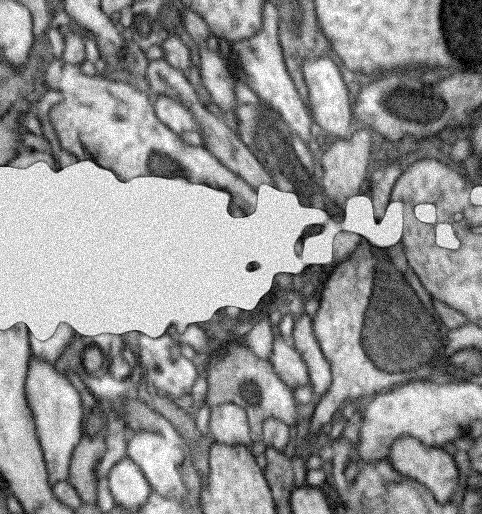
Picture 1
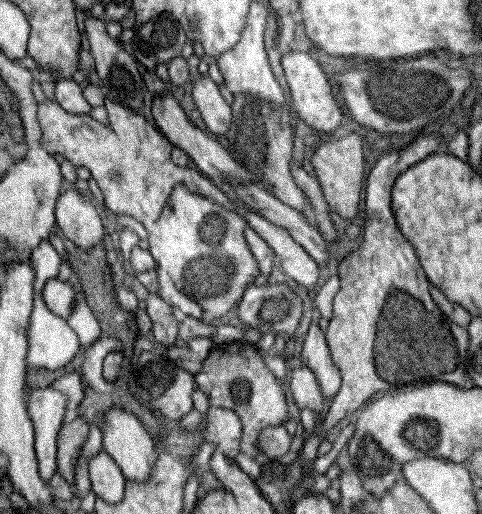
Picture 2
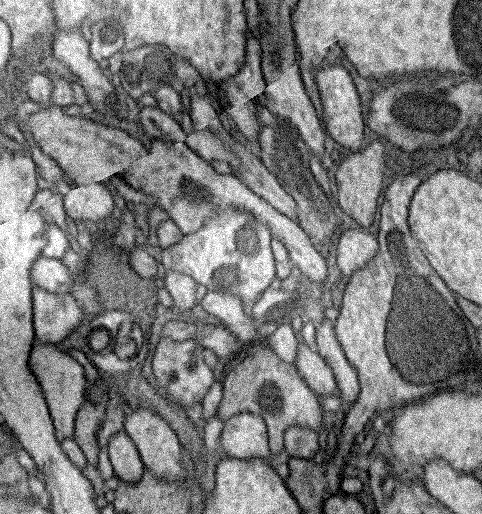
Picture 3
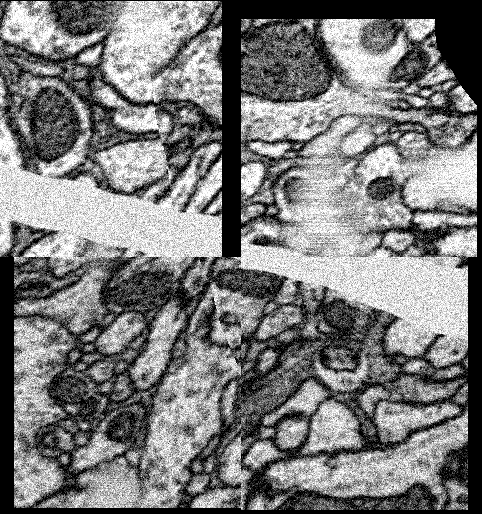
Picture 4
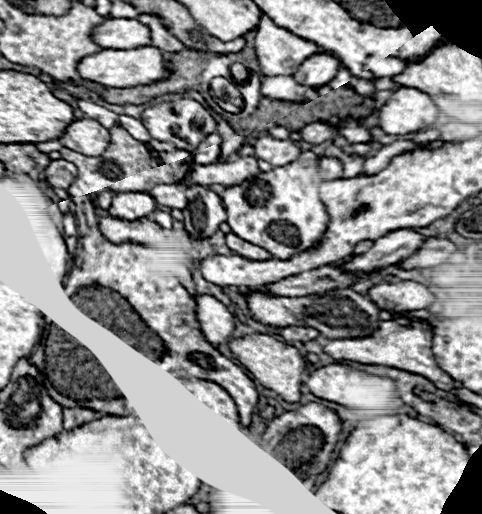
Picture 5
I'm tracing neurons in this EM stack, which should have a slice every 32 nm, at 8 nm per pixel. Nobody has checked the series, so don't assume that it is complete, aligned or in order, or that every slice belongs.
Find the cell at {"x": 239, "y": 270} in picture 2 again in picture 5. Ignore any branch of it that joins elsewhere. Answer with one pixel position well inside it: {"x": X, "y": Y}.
{"x": 279, "y": 213}

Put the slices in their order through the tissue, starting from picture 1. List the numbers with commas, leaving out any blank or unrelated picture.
1, 3, 5, 4, 2

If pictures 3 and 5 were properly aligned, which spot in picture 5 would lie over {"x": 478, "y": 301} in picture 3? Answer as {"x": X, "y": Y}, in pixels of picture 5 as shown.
{"x": 80, "y": 430}

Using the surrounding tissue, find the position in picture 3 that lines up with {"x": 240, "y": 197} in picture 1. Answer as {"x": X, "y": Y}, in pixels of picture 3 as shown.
{"x": 264, "y": 218}

